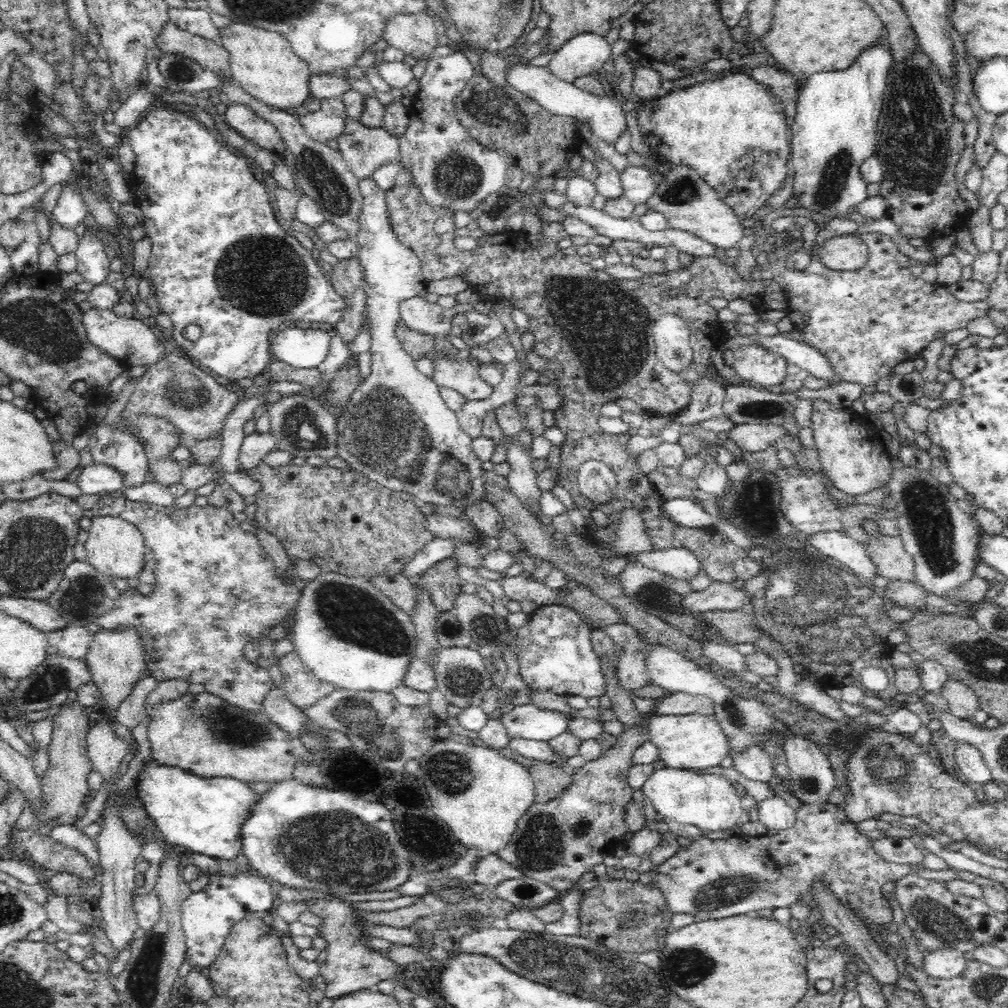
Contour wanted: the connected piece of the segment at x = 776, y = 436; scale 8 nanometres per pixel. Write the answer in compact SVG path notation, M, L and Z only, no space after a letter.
M738 424L728 433L743 452L760 452L779 442L786 432L782 424Z

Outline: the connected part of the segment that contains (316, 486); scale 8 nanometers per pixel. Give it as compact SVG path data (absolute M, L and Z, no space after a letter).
M264 461L254 465L250 478L262 482L262 490L256 496L255 521L267 532L278 538L289 558L311 560L319 556L325 560L325 568L351 577L369 580L374 576L400 574L404 565L437 536L426 529L426 514L418 510L413 498L403 491L394 491L362 473L350 469L329 466L288 466L270 468Z

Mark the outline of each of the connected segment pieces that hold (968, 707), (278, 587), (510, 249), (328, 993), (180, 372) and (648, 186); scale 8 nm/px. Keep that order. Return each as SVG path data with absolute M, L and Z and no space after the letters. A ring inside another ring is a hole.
M948 677L939 693L948 702L948 710L954 716L965 721L973 721L974 712L979 708L979 700L970 687Z
M105 493L104 495L100 495L100 500L96 502L96 505L93 508L93 516L118 516L127 520L130 524L136 525L145 538L145 564L150 570L153 570L153 573L155 574L153 591L149 595L146 595L146 598L132 598L132 608L134 608L134 610L130 610L130 598L124 598L124 594L120 593L120 598L117 598L114 608L98 617L94 622L94 628L138 629L140 637L143 638L144 652L147 654L147 669L150 670L150 675L152 675L152 678L156 679L156 681L186 679L190 684L192 682L203 684L206 691L223 698L228 704L231 704L236 708L241 708L251 714L262 714L266 720L271 720L268 713L264 711L262 702L264 702L264 698L266 698L266 695L269 693L272 686L274 686L273 681L271 680L267 668L257 666L244 657L244 647L248 642L252 641L259 642L260 644L260 636L262 636L262 632L264 632L266 628L272 628L272 626L286 622L288 616L294 614L294 608L296 608L296 605L299 602L301 591L300 586L297 583L291 582L286 577L282 578L276 573L276 564L274 563L274 560L270 557L270 554L264 550L256 535L252 532L242 530L240 522L234 518L234 515L230 510L222 508L222 506L212 506L212 504L205 503L204 501L198 501L198 503L192 504L191 506L188 506L188 508L178 508L175 504L172 504L170 507L157 506L156 504L149 504L146 502L133 502L118 494ZM154 649L160 652L161 660L155 661L153 658L149 657L151 651Z
M396 185L386 191L388 205L388 215L390 215L390 225L400 243L404 247L412 249L423 265L423 277L426 281L442 280L448 276L461 276L466 279L470 287L481 292L482 300L496 302L508 300L512 308L522 310L529 318L528 337L533 340L533 350L538 356L552 361L556 360L564 366L564 376L562 379L552 375L540 375L537 380L538 385L553 385L562 397L562 404L558 410L552 411L556 419L555 426L564 431L565 440L562 444L561 459L559 461L558 474L556 478L557 486L565 488L574 498L577 508L582 511L584 517L590 518L592 512L602 510L610 518L610 526L614 526L620 514L628 508L636 508L639 512L644 512L647 518L665 517L662 509L663 499L661 495L652 488L651 483L644 477L643 472L638 468L637 455L626 450L626 444L630 435L606 434L599 426L600 409L607 403L614 403L618 399L633 400L642 408L651 411L651 414L662 417L672 416L684 411L690 404L692 396L692 386L702 378L709 376L715 378L723 384L725 390L730 383L720 376L711 362L711 351L717 344L721 344L720 337L723 335L723 328L714 328L714 320L717 320L717 311L710 305L710 298L744 298L754 306L762 306L766 310L786 311L788 297L784 289L774 280L744 281L736 272L736 268L730 266L728 262L722 262L717 257L694 257L688 266L680 267L678 270L664 273L663 275L644 275L642 278L627 280L611 277L604 270L597 270L590 264L578 262L577 256L566 256L562 249L558 247L558 241L566 238L568 233L560 221L543 222L541 224L543 241L537 248L534 248L526 233L520 231L504 231L500 234L486 234L477 238L477 246L473 250L460 251L452 246L454 234L448 232L446 224L446 212L444 208L434 207L421 198L420 190L412 185ZM680 288L680 296L669 296L668 289ZM674 313L690 327L692 334L694 364L690 364L688 370L682 370L680 374L671 372L655 354L655 340L650 332L653 322L656 322L664 314ZM587 460L599 460L604 462L613 470L617 480L617 495L612 496L612 500L606 505L596 505L583 496L579 490L576 475L578 468ZM631 478L637 478L638 483L633 485Z
M310 898L306 901L308 911L316 914L322 922L317 926L319 936L326 940L326 948L318 953L316 962L319 965L320 974L326 980L325 998L330 1004L334 999L341 996L355 993L364 989L369 989L378 985L384 980L392 979L400 970L394 961L383 956L380 951L368 947L368 943L362 940L368 940L370 936L364 935L360 931L360 926L369 925L362 921L362 910L354 910L352 902L341 900L341 898L324 898L316 900Z
M170 349L135 384L136 389L125 410L130 414L144 413L165 419L190 439L207 440L222 436L224 421L234 407L242 402L238 389L224 388L183 353Z
M630 164L620 173L623 196L635 205L644 204L656 192L658 184L652 179L652 173L639 164Z

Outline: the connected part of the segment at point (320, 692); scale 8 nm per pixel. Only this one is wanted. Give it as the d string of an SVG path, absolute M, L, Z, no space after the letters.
M295 650L281 656L276 665L282 673L281 685L286 698L298 708L305 709L316 704L335 689L332 684L316 678Z

